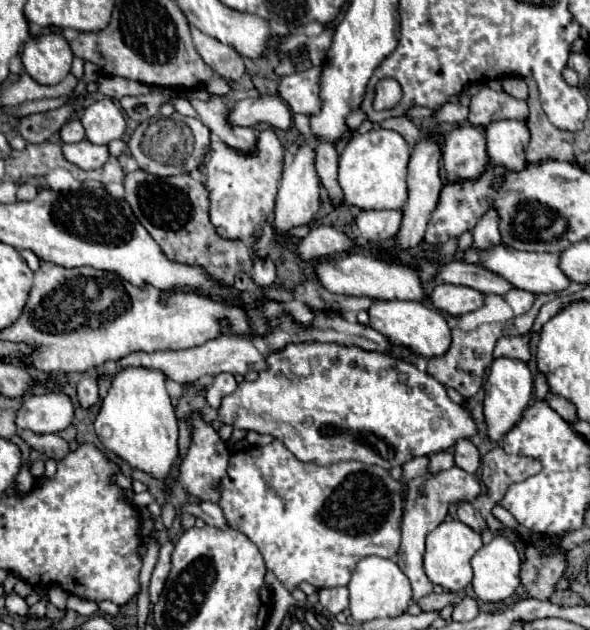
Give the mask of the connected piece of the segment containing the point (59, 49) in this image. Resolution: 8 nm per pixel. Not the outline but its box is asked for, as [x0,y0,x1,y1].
[21,32,73,86]

